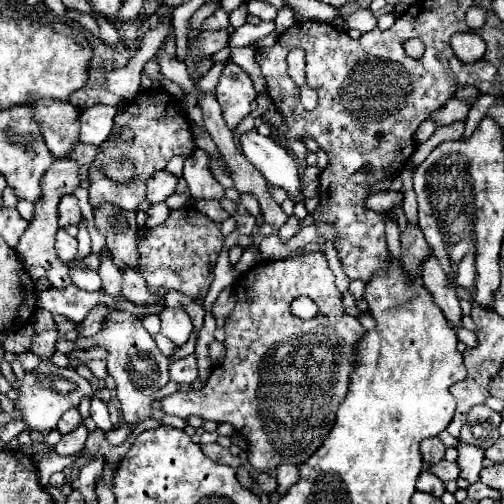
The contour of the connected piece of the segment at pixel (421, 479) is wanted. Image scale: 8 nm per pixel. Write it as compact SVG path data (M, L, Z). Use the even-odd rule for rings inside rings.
M424 470L424 472L418 476L416 488L418 488L420 492L432 494L432 496L436 496L436 498L440 498L440 496L446 492L444 482L442 482L438 476L434 476L432 472L428 472L428 470Z

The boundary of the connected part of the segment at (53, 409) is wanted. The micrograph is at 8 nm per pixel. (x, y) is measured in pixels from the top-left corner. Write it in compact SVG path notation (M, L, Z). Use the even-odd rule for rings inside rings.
M40 362L32 372L24 374L24 380L18 388L18 400L14 402L14 410L22 414L30 432L50 432L56 428L60 416L80 404L84 396L92 396L90 382L84 380L76 370L60 368L52 362Z

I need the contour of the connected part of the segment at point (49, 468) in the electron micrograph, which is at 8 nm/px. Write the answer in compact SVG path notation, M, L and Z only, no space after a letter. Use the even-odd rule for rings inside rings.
M56 452L44 456L44 458L40 460L40 464L38 464L40 484L46 486L46 484L48 484L48 478L50 478L54 472L60 472L60 470L72 466L80 456L82 456L82 452L78 452L76 456L60 456L60 454L56 454Z

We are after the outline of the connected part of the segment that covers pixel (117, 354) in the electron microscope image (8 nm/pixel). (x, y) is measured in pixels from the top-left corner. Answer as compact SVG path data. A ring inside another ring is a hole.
M110 310L104 326L100 332L96 332L92 338L78 338L74 342L66 339L59 339L56 342L56 350L67 354L76 348L90 348L90 346L100 346L108 352L106 364L108 364L108 374L116 380L116 394L122 402L122 418L126 422L138 422L140 418L150 416L152 408L152 394L156 388L162 388L168 384L168 358L160 352L156 346L154 338L146 332L142 326L142 320L132 316L130 312L120 312L120 310Z

